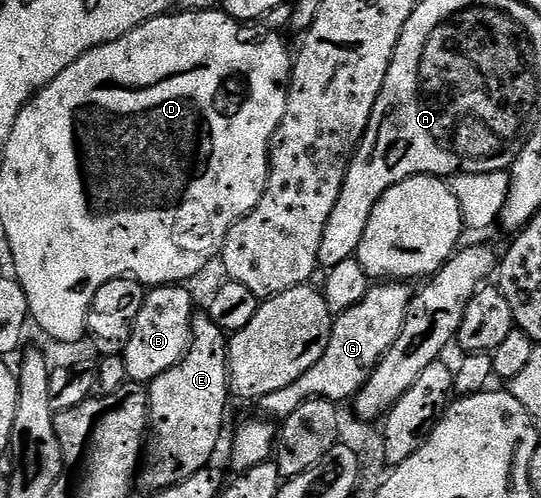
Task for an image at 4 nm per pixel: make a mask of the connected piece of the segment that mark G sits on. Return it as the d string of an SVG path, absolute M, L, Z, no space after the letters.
M400 280L381 281L379 284L373 285L366 292L366 296L362 296L362 300L358 304L354 304L354 308L335 315L330 332L330 344L326 344L326 352L318 360L318 364L314 364L314 368L306 368L306 372L302 376L298 376L298 380L294 380L294 384L286 384L286 388L278 388L278 392L270 392L265 398L259 399L258 406L264 413L261 415L272 420L285 420L308 399L324 399L335 404L342 404L347 398L348 401L355 399L356 393L364 387L366 380L376 369L380 357L392 347L394 340L398 340L398 336L402 332L404 321L408 315L408 305L411 304L414 293L413 287L408 286L411 285Z

